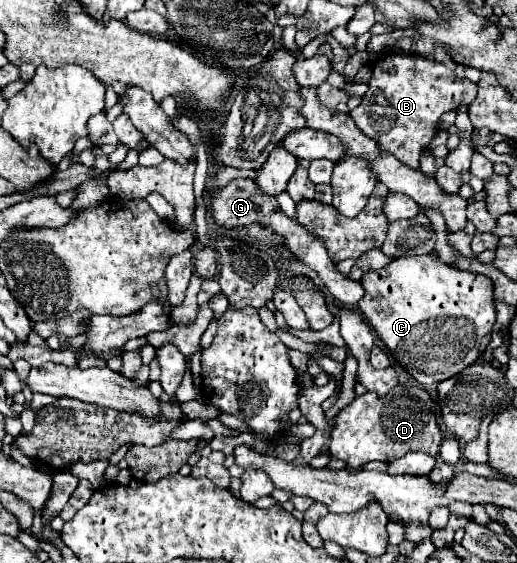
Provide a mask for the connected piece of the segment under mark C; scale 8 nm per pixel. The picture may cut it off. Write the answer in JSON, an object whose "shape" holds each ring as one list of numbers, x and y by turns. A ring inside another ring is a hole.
{"shape":[[410,255,392,259,384,269,368,271,360,279,366,295,358,307,372,331,382,339,392,357,424,387,436,385,454,377,468,365,472,365,488,347,492,339,492,327,496,323,492,283,486,275,474,275,446,265,434,255]]}

